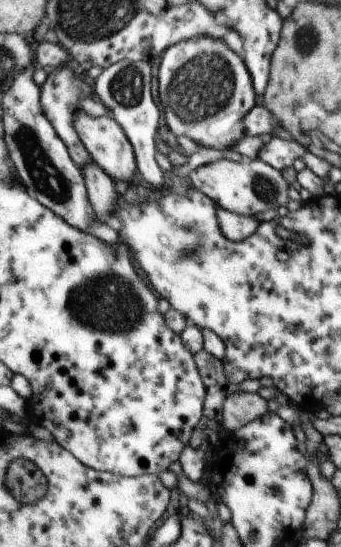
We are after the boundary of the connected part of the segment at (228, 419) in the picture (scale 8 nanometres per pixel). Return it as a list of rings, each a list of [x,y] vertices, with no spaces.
[[[234,392],[223,399],[221,421],[225,432],[233,432],[243,425],[264,416],[269,411],[267,401],[257,393]]]

